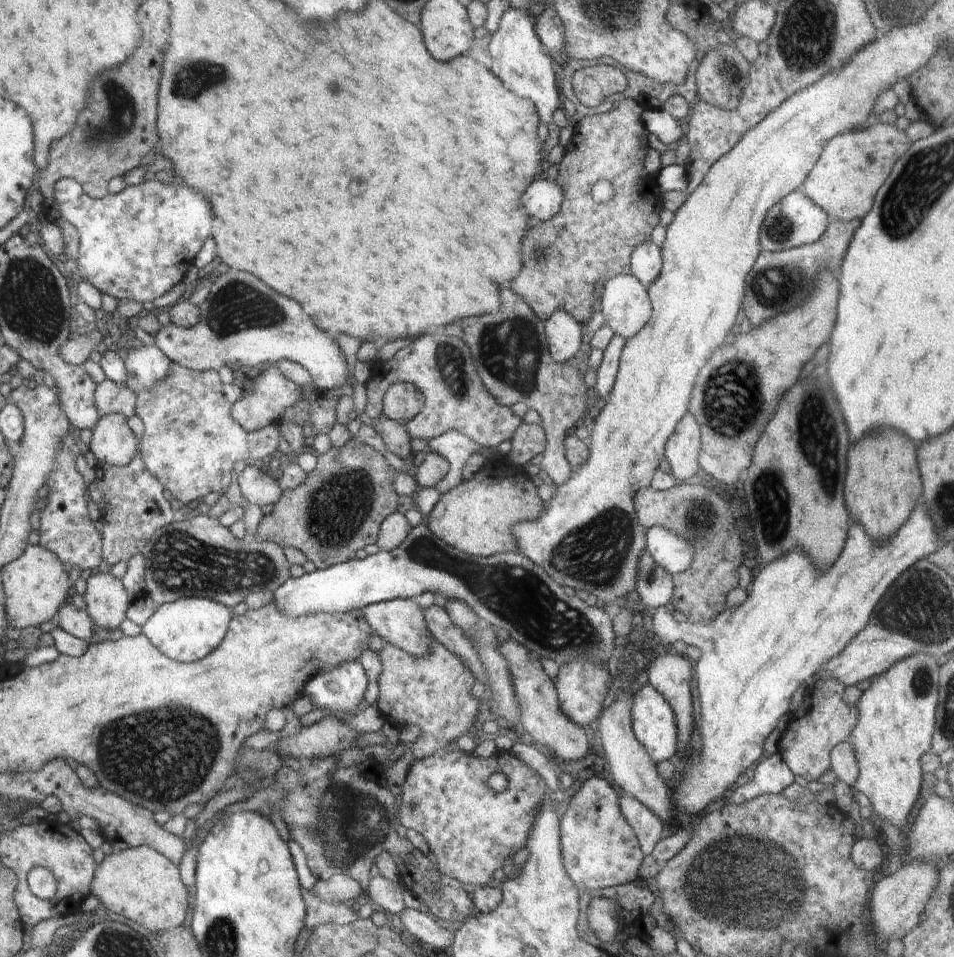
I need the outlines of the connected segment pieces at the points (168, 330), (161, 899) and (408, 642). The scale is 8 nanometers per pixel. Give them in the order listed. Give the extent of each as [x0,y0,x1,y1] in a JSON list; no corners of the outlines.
[[154,270,349,392],[93,845,189,933],[363,599,434,657]]

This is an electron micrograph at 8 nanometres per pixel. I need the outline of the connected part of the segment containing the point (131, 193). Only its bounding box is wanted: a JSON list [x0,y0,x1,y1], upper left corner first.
[51,176,212,304]

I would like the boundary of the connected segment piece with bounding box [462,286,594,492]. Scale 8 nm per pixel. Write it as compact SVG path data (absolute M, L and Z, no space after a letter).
M510 286L501 288L501 308L494 314L484 314L478 318L462 318L462 340L470 349L476 372L481 378L482 384L497 403L507 407L516 403L524 403L529 409L536 410L540 415L547 443L539 465L550 476L555 492L558 491L559 487L569 481L572 476L572 468L565 457L564 441L572 428L581 423L588 412L589 405L594 401L593 390L588 388L583 376L578 373L580 372L578 357L563 363L554 362L547 345L544 322Z

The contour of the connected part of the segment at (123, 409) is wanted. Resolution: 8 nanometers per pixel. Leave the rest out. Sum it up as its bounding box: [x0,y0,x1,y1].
[95,379,137,418]

